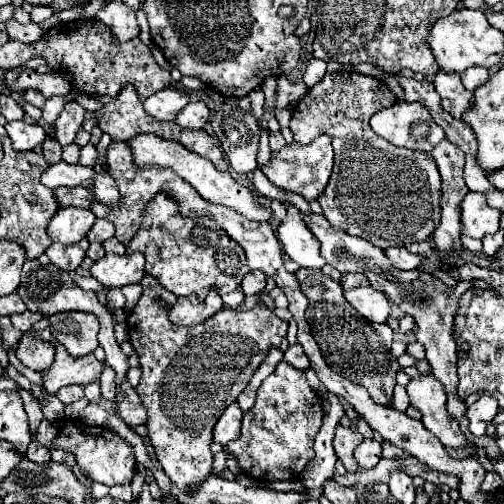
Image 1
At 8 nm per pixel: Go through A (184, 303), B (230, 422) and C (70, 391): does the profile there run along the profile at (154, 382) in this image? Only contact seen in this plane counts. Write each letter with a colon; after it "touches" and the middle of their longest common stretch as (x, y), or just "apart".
A: touches (187, 325)
B: touches (218, 419)
C: apart

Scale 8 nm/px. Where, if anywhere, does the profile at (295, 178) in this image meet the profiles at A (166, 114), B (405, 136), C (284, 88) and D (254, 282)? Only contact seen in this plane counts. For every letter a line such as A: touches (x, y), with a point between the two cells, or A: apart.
A: apart
B: apart
C: apart
D: apart

